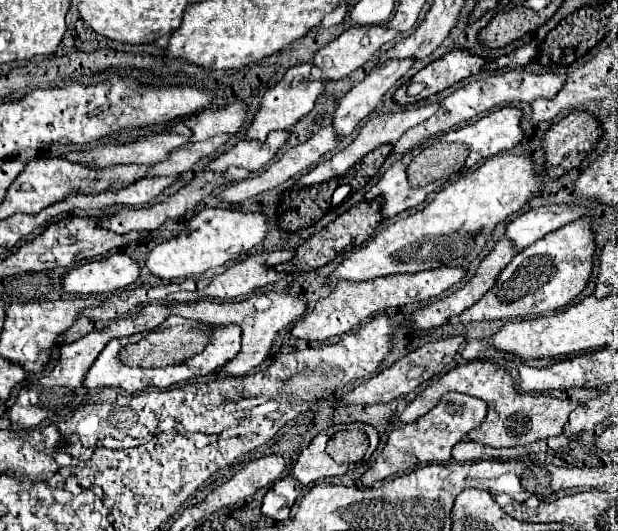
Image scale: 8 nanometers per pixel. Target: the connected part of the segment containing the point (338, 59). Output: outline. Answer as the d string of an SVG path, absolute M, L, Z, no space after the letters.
M364 25L364 27L352 27L348 31L344 31L336 41L332 41L330 45L322 47L316 57L314 57L314 77L318 79L342 79L346 75L350 75L352 71L356 71L358 67L362 67L368 59L372 59L372 55L388 41L396 39L400 33L392 31L386 25Z

